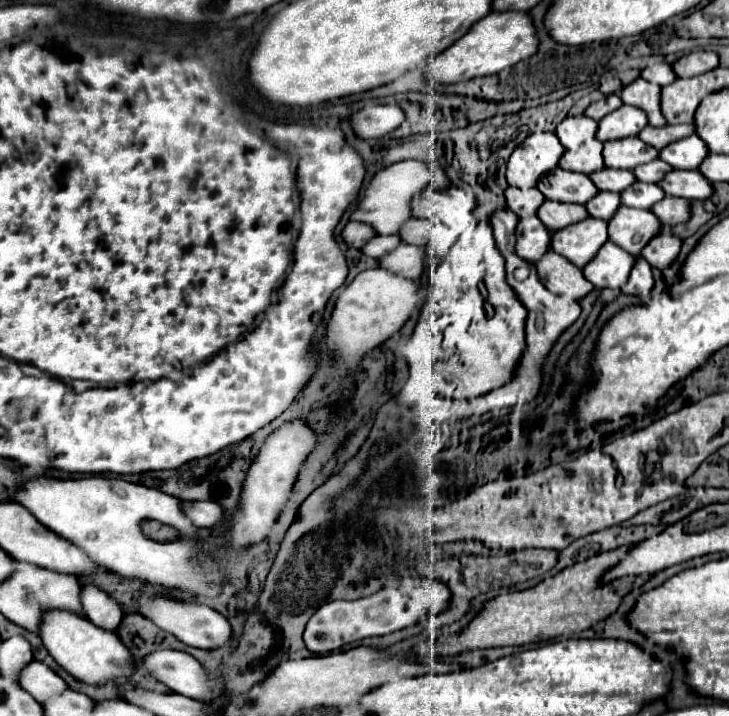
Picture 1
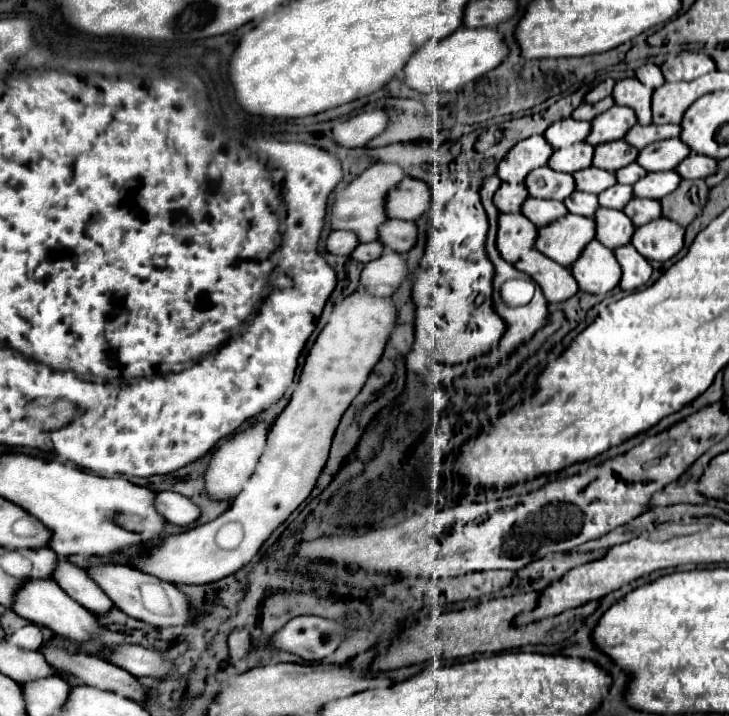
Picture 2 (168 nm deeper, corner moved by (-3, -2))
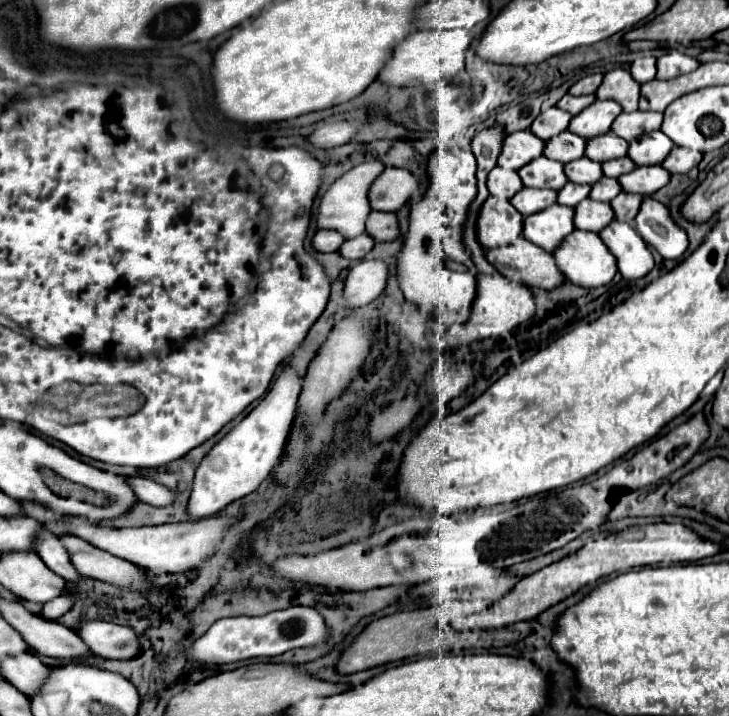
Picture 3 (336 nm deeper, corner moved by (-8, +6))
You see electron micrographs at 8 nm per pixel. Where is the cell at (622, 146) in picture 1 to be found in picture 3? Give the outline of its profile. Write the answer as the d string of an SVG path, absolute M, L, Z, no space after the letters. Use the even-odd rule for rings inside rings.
M605 133L593 139L587 139L585 155L593 161L609 161L609 159L619 159L627 155L627 141L621 137L615 137L613 133Z

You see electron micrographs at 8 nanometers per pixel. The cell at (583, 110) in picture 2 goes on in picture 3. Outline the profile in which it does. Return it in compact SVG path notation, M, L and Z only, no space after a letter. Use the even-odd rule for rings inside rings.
M565 95L565 97L561 97L561 99L557 101L557 107L563 109L563 111L567 111L567 113L571 113L571 115L575 115L575 113L583 111L585 107L589 107L593 101L595 101L593 95L581 95L581 97Z

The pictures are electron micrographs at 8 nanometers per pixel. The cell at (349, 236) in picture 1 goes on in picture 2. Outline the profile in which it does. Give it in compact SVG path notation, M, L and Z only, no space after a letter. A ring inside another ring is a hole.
M332 231L332 235L326 241L326 249L336 255L350 255L352 249L358 245L358 237L352 231Z

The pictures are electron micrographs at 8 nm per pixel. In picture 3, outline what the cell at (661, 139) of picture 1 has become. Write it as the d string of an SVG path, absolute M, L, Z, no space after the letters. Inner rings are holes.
M637 111L637 113L621 113L617 121L613 121L611 125L611 133L615 133L625 141L631 141L635 137L641 137L643 133L657 131L659 127L661 127L661 113Z

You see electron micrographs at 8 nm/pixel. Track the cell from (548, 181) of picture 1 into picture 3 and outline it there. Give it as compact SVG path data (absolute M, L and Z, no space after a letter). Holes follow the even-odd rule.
M539 157L529 165L521 167L519 177L525 187L539 187L539 189L553 189L553 191L559 191L567 183L563 163L551 161L547 157Z

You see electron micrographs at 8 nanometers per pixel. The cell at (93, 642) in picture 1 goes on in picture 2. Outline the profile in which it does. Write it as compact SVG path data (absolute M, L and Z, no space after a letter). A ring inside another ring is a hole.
M28 581L16 593L16 601L14 601L12 609L20 617L28 619L30 623L46 627L54 635L64 637L64 639L74 641L74 643L88 643L92 637L96 637L96 629L100 629L100 625L96 625L96 615L86 611L72 597L68 597L54 581Z

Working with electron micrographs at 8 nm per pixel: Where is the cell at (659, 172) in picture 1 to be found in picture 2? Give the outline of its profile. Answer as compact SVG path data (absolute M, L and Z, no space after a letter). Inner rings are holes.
M632 163L632 165L626 165L624 169L618 169L616 171L616 177L620 183L626 183L626 185L634 185L636 181L640 181L640 177L646 177L648 171L646 169L640 169L640 165Z

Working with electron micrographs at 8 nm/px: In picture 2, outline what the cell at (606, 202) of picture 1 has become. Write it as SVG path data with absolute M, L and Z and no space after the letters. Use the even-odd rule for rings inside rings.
M582 191L572 193L572 197L568 197L568 201L564 201L564 205L568 207L570 213L574 213L574 215L584 215L584 217L594 217L596 211L600 209L598 195L582 193Z

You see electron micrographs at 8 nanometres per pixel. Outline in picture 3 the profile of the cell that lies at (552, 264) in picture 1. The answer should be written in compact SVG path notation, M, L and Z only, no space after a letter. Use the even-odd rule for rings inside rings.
M522 231L515 241L487 249L485 255L499 273L529 287L555 289L565 281L563 273L555 265L553 255L529 243Z

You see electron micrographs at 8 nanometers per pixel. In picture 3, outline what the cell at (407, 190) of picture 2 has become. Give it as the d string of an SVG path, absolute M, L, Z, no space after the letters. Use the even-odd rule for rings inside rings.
M385 167L369 187L369 205L375 211L397 211L415 193L417 179L407 169Z

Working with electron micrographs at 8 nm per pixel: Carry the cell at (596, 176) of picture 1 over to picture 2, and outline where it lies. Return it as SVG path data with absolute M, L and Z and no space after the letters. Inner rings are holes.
M588 167L588 169L574 173L574 181L576 181L578 191L586 191L586 193L594 193L594 195L598 195L604 189L610 189L612 185L618 183L614 173L608 173L604 169L596 169L596 167Z

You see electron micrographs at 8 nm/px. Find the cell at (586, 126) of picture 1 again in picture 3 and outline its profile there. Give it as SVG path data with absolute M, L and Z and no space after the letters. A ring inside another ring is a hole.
M551 107L551 109L547 109L547 111L541 111L541 113L533 119L529 131L531 131L533 135L541 137L543 141L547 141L549 137L555 137L555 135L559 135L561 131L565 131L567 125L569 125L569 119L571 119L569 113L565 113L565 111L557 109L557 107Z

